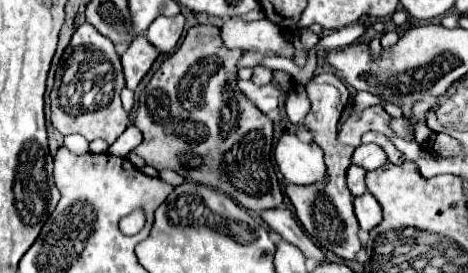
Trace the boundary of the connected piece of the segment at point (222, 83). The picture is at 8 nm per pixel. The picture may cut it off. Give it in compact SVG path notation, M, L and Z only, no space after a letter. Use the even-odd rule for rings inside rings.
M197 24L189 28L183 44L167 56L139 98L133 124L141 130L143 142L133 150L133 154L141 156L145 164L157 170L171 168L187 180L225 192L247 210L261 212L265 208L277 208L283 202L283 194L271 158L273 122L237 88L237 64L241 56L241 50L229 50L221 44L217 26Z

